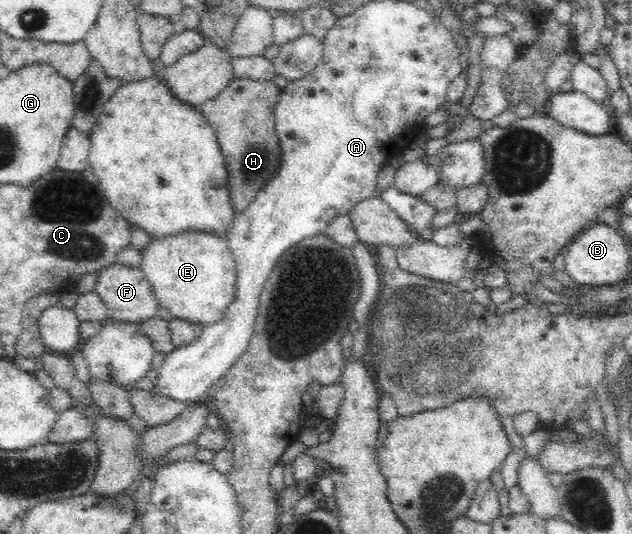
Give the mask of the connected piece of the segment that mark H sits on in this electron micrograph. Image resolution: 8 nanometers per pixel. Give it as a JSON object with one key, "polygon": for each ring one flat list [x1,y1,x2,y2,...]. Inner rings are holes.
{"polygon":[[235,79,217,99,199,107,203,118,216,134,227,170,227,191,234,217,247,213,247,207,273,179,283,160,279,136,275,131,275,107,282,90,275,83]]}

